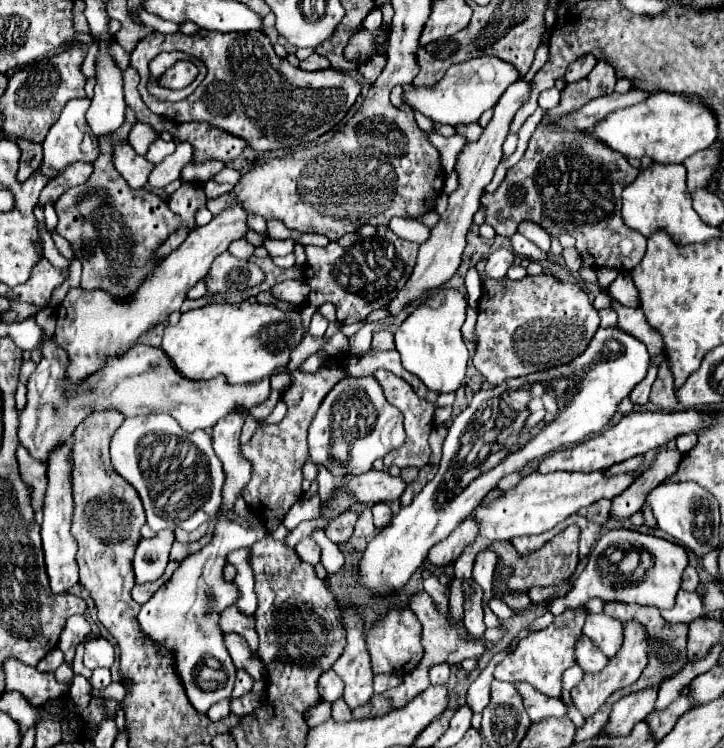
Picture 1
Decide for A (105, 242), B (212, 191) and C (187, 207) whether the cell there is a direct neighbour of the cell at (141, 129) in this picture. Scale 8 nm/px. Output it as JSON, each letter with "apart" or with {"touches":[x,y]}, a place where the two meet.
{"A":{"touches":[129,131]},"B":"apart","C":"apart"}

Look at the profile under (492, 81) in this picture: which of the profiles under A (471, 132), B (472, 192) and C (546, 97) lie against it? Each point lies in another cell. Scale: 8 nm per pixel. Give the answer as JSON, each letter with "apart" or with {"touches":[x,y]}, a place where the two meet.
{"A":{"touches":[465,123]},"B":{"touches":[505,91]},"C":"apart"}

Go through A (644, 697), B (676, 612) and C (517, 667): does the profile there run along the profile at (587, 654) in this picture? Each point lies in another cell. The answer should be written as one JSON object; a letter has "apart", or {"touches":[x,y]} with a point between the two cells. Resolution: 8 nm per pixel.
{"A":"apart","B":"apart","C":{"touches":[573,648]}}

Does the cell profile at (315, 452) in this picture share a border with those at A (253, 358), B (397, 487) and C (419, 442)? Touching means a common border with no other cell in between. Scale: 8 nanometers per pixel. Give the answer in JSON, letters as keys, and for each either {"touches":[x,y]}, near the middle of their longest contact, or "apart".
{"A":"apart","B":{"touches":[364,473]},"C":{"touches":[400,413]}}

